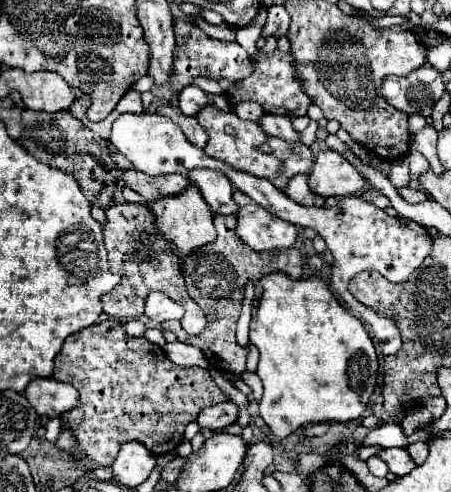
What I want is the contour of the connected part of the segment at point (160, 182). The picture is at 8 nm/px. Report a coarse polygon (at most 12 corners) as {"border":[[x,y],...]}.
{"border":[[125,170],[123,180],[155,202],[181,194],[189,182],[181,174],[147,176]]}

